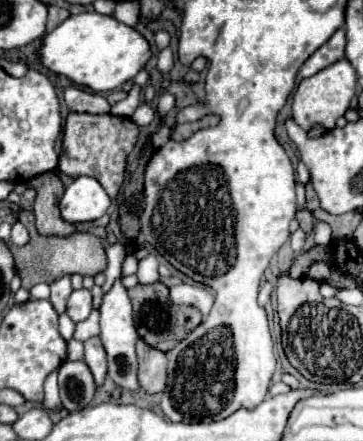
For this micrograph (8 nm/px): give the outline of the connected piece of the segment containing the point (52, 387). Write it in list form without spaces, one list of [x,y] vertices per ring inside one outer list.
[[[58,369],[52,371],[48,377],[46,377],[46,383],[44,383],[44,407],[46,409],[54,409],[61,405],[59,386],[58,386]]]

